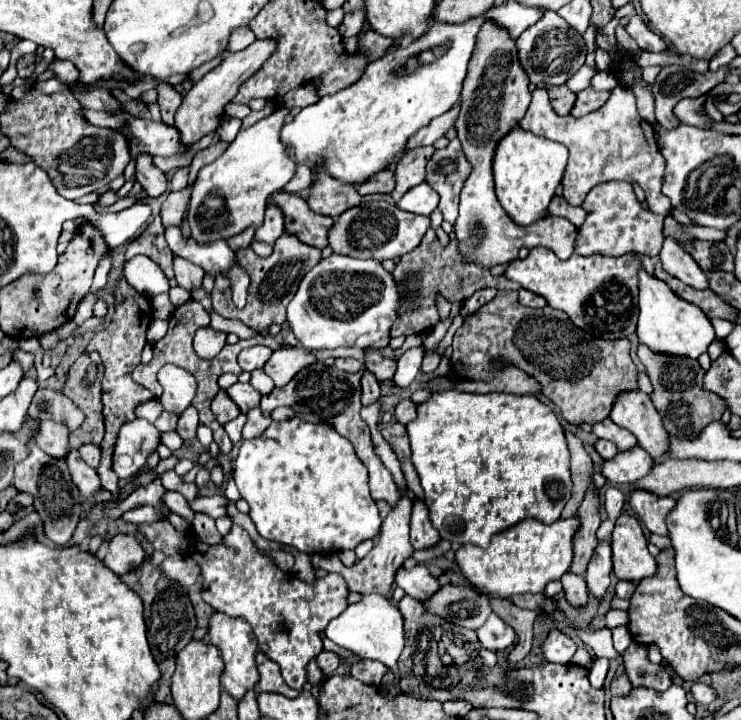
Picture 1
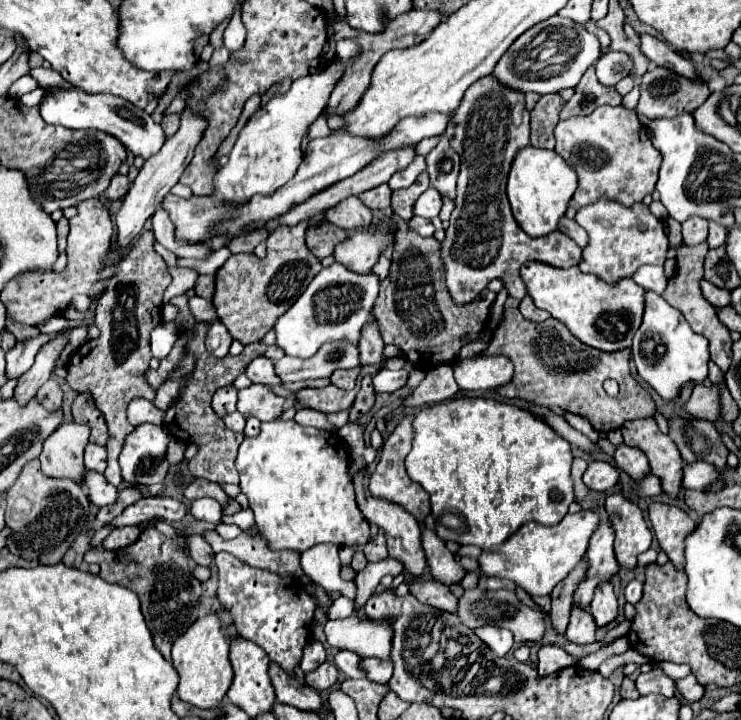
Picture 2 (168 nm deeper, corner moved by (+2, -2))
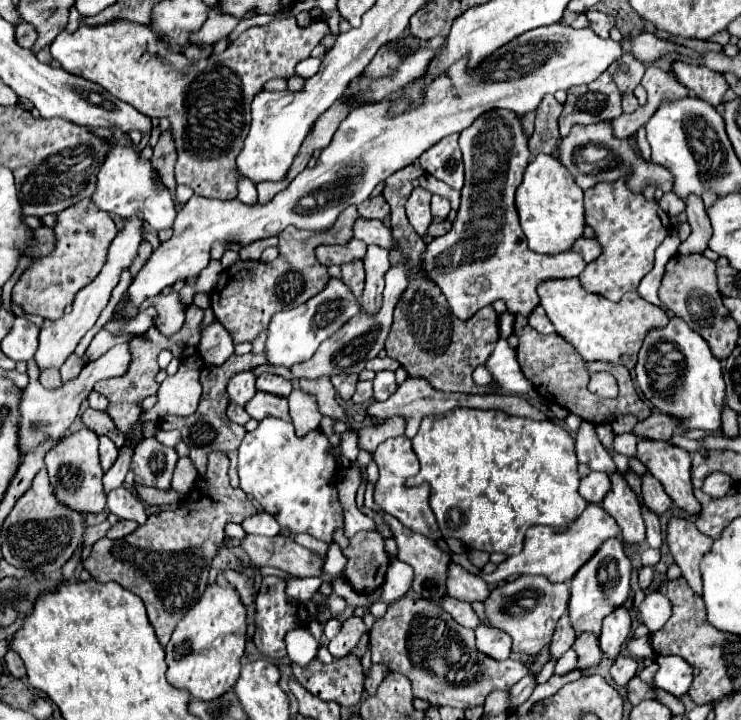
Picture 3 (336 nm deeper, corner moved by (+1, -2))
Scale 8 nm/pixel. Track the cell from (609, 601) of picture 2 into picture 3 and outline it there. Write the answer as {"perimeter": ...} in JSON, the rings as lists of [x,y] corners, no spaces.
{"perimeter":[[[620,607],[604,619],[600,635],[602,653],[608,659],[616,659],[622,653],[630,635],[632,635],[632,617],[624,607]]]}

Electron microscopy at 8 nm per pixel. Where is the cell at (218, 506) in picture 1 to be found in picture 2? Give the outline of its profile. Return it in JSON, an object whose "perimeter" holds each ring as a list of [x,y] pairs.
{"perimeter":[[[143,497],[141,501],[129,505],[119,517],[115,517],[111,523],[115,527],[125,525],[139,525],[139,523],[151,523],[151,521],[181,521],[187,515],[187,505],[169,497]]]}

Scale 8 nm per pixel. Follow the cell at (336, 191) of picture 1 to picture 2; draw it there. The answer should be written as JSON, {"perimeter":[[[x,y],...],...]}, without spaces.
{"perimeter":[[[347,197],[335,207],[327,209],[325,219],[349,231],[355,227],[367,227],[367,223],[371,223],[371,209],[365,207],[357,197]]]}

